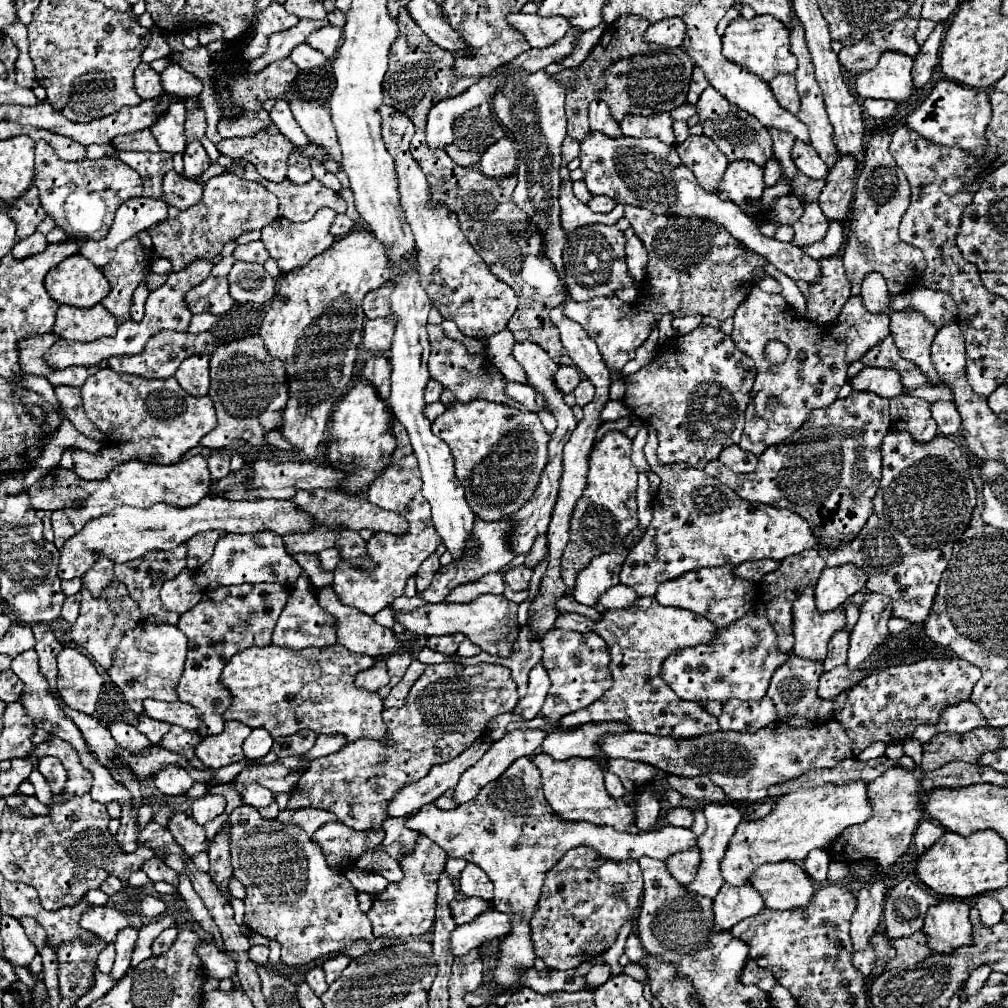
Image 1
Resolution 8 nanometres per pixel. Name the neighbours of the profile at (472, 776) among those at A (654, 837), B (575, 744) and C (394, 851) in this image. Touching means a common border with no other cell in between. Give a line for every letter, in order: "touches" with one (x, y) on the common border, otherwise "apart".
A: touches (495, 779)
B: touches (542, 742)
C: apart

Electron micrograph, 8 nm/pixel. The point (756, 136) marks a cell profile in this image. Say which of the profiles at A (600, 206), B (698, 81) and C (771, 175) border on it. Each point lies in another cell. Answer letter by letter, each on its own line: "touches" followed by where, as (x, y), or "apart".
A: apart
B: touches (701, 93)
C: touches (767, 162)

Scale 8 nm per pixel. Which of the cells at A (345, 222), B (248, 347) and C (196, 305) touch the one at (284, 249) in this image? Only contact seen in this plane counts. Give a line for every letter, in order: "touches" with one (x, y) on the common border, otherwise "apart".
A: touches (330, 226)
B: apart
C: apart

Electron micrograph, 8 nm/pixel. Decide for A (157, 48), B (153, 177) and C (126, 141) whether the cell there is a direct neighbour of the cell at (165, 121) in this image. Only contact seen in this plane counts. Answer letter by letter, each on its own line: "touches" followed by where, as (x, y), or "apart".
A: apart
B: touches (166, 152)
C: touches (154, 137)

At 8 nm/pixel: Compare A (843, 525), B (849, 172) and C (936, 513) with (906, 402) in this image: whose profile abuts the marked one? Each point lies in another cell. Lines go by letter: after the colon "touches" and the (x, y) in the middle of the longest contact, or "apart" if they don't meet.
A: touches (889, 414)
B: apart
C: touches (913, 437)

